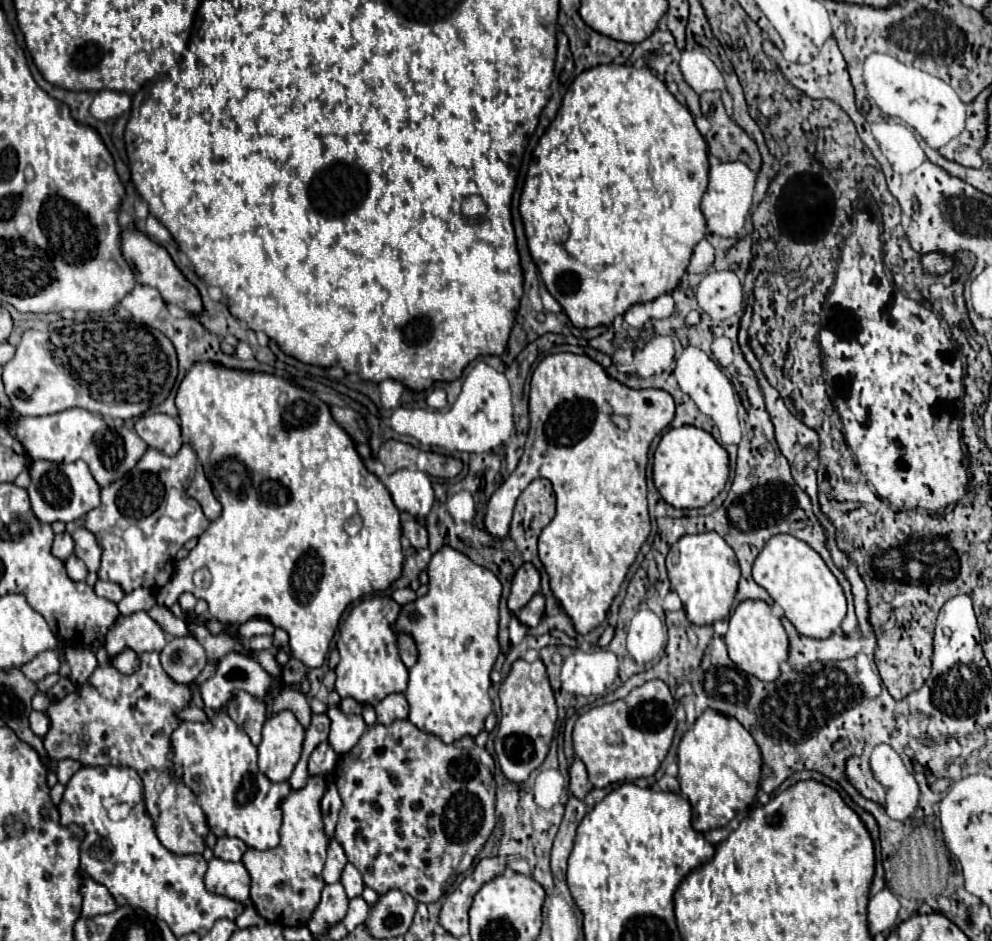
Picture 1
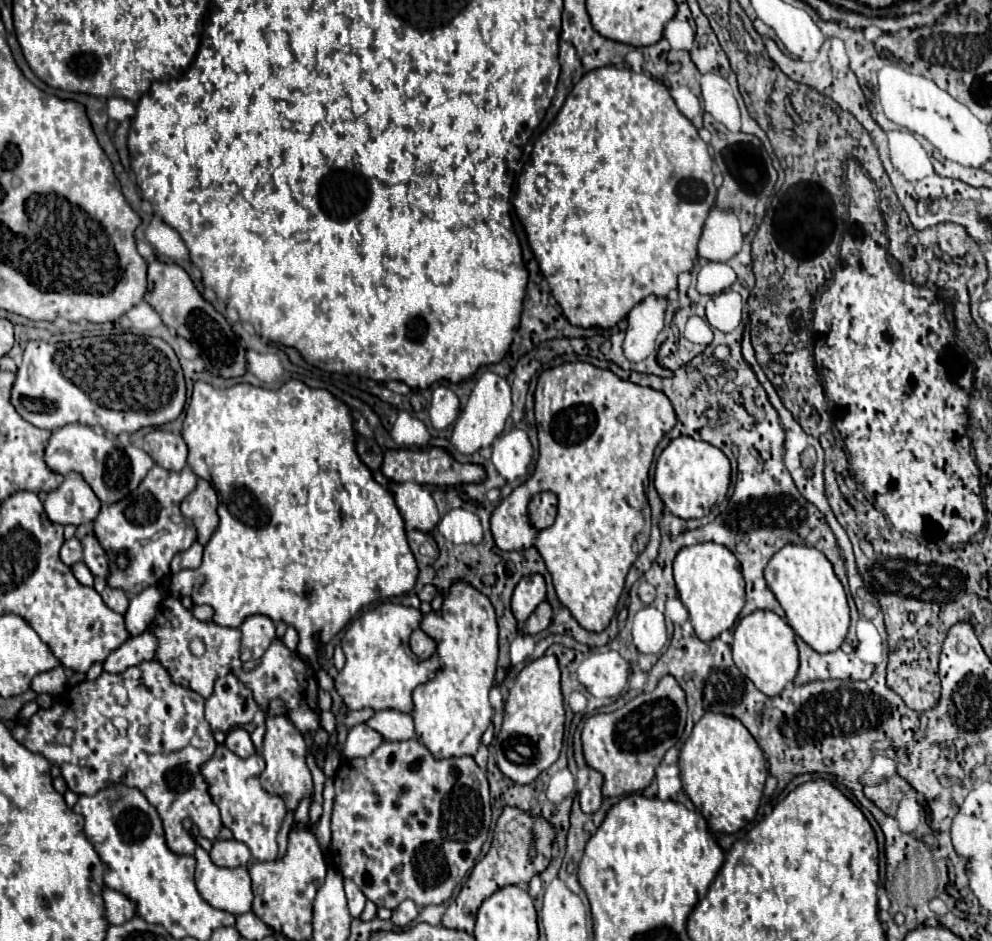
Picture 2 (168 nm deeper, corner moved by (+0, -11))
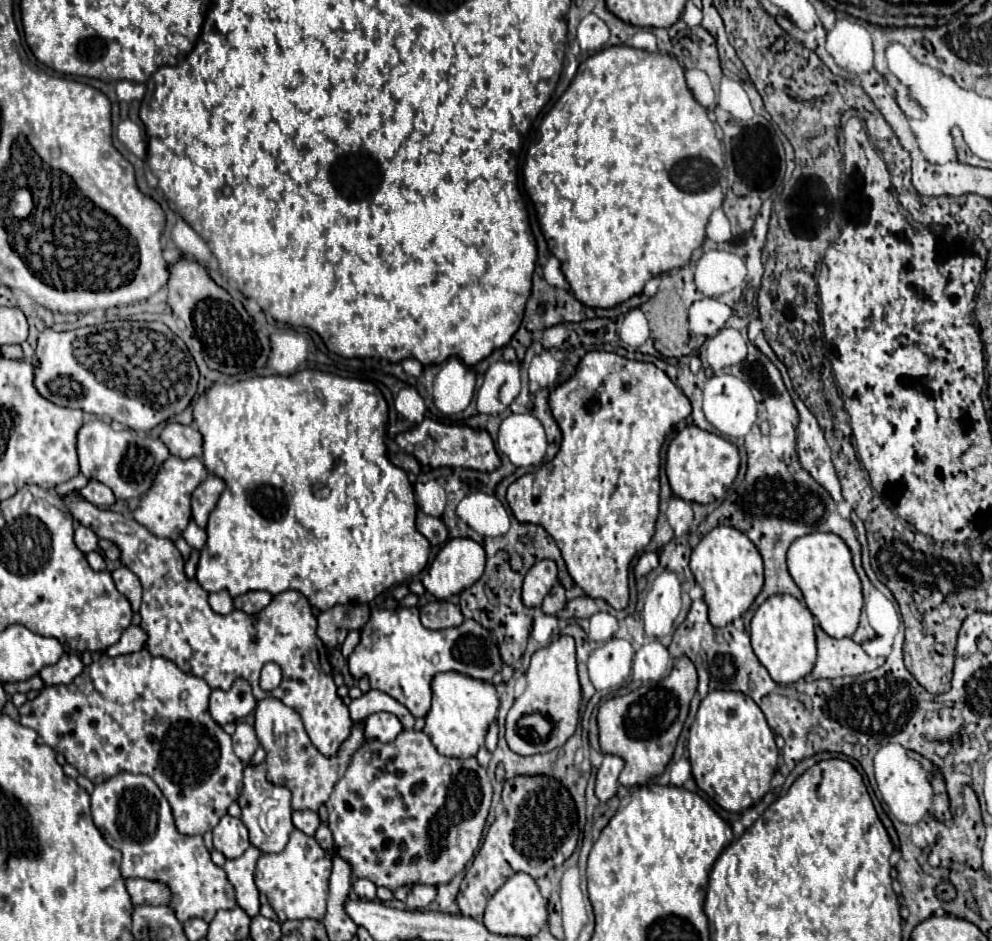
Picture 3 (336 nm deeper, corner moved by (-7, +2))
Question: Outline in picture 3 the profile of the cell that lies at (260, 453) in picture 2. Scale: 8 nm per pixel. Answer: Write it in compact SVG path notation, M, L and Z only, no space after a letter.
M303 369L299 373L279 377L251 377L237 383L213 383L195 403L193 407L193 425L203 435L203 455L201 461L207 471L215 473L225 481L225 491L221 493L215 509L209 515L207 525L207 543L199 553L197 563L197 581L199 585L215 593L219 589L227 589L231 597L243 595L247 591L269 591L271 595L279 595L283 591L299 591L303 593L313 607L319 611L331 609L331 605L347 605L347 603L371 603L377 595L391 589L393 585L405 583L413 575L421 573L427 567L429 559L429 541L415 529L415 495L409 475L395 467L387 459L385 449L385 427L387 427L387 403L381 391L373 383L365 383L359 379L347 379L331 373L323 373L317 369Z

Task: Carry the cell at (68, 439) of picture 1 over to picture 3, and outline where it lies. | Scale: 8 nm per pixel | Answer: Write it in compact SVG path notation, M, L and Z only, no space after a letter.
M93 419L83 423L77 433L77 455L81 473L87 479L95 479L111 487L117 499L131 499L141 497L151 487L159 465L169 457L169 449L159 439L141 437L131 429L113 431L109 423Z

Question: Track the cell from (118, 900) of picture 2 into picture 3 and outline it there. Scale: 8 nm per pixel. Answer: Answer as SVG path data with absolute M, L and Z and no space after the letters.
M127 879L125 881L127 893L133 905L167 905L169 903L169 889L155 881L147 879Z

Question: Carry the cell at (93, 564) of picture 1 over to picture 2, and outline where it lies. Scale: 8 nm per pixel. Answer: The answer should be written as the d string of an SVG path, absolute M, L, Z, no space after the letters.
M96 536L82 538L82 544L84 544L84 562L92 570L92 574L108 576L108 556L106 556L106 550L96 540Z

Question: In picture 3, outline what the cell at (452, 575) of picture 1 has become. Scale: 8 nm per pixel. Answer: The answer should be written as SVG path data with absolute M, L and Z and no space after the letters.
M437 673L431 681L433 701L425 717L423 731L431 737L435 749L447 757L471 757L485 741L489 723L497 717L499 697L495 685L483 679L473 679L465 673Z

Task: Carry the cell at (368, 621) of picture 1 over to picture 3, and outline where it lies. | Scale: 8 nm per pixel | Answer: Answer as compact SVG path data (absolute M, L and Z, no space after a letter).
M387 597L371 611L367 625L361 629L361 641L349 657L349 673L355 681L369 677L371 689L391 695L405 705L415 717L425 717L431 707L431 679L441 671L459 671L475 679L499 683L501 655L495 639L479 623L465 621L459 627L429 631L419 621L417 607L401 607L395 597Z

